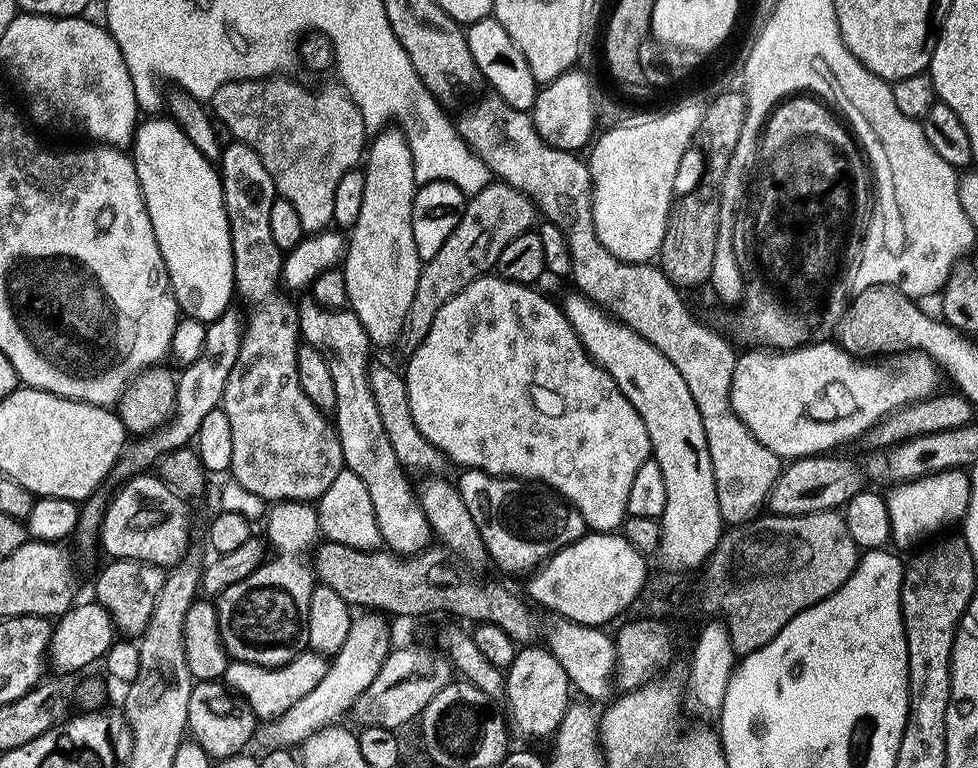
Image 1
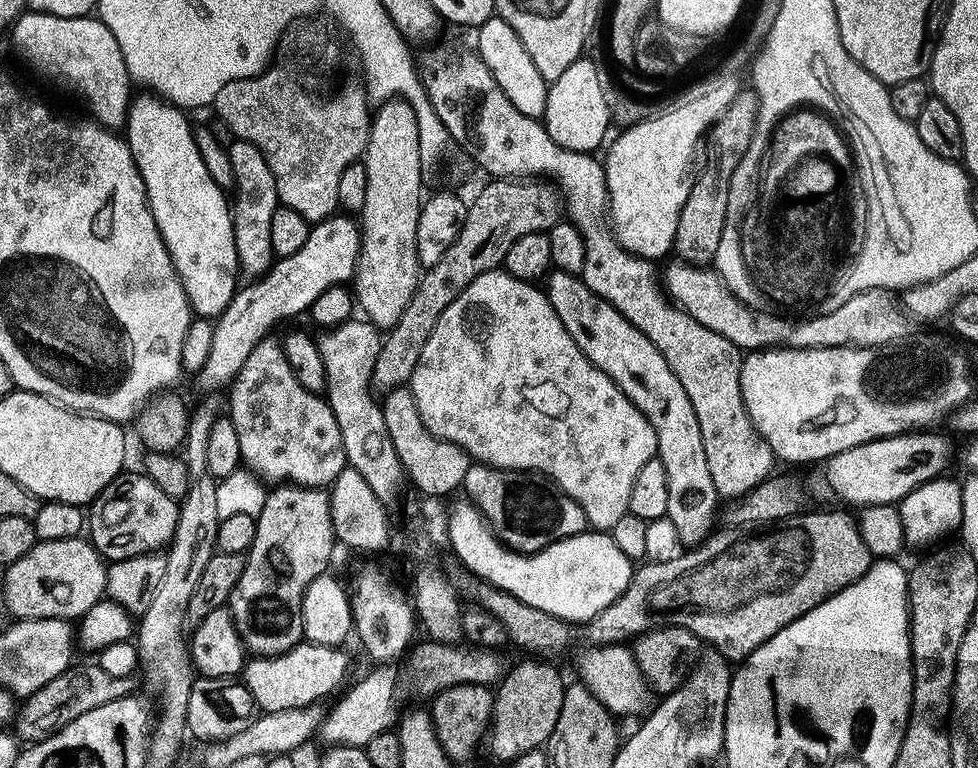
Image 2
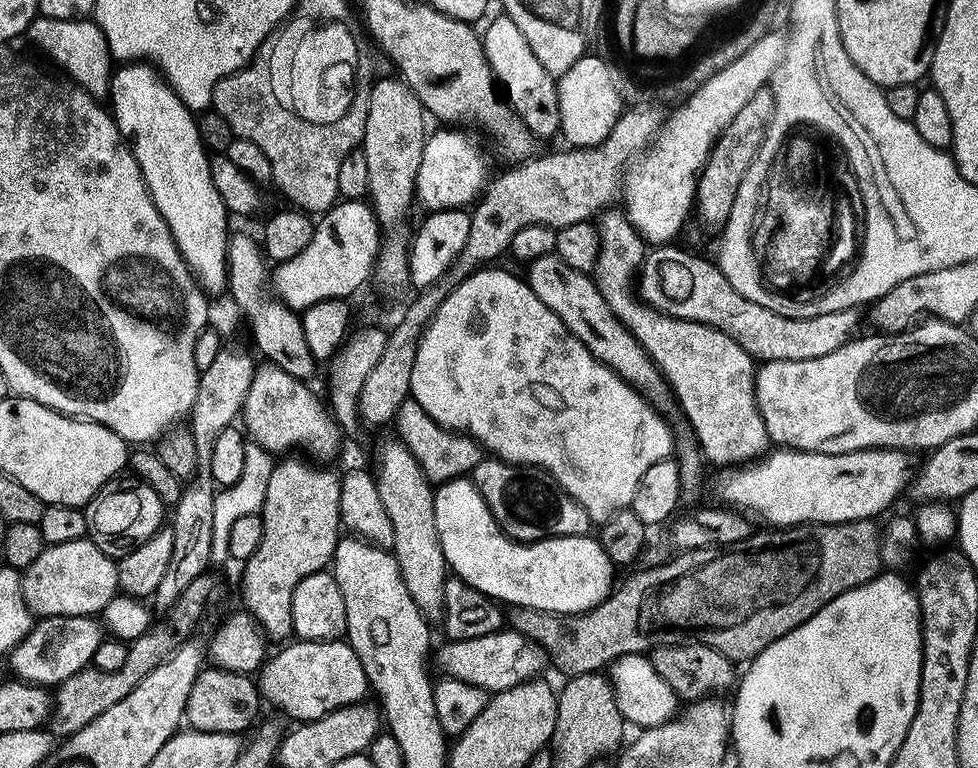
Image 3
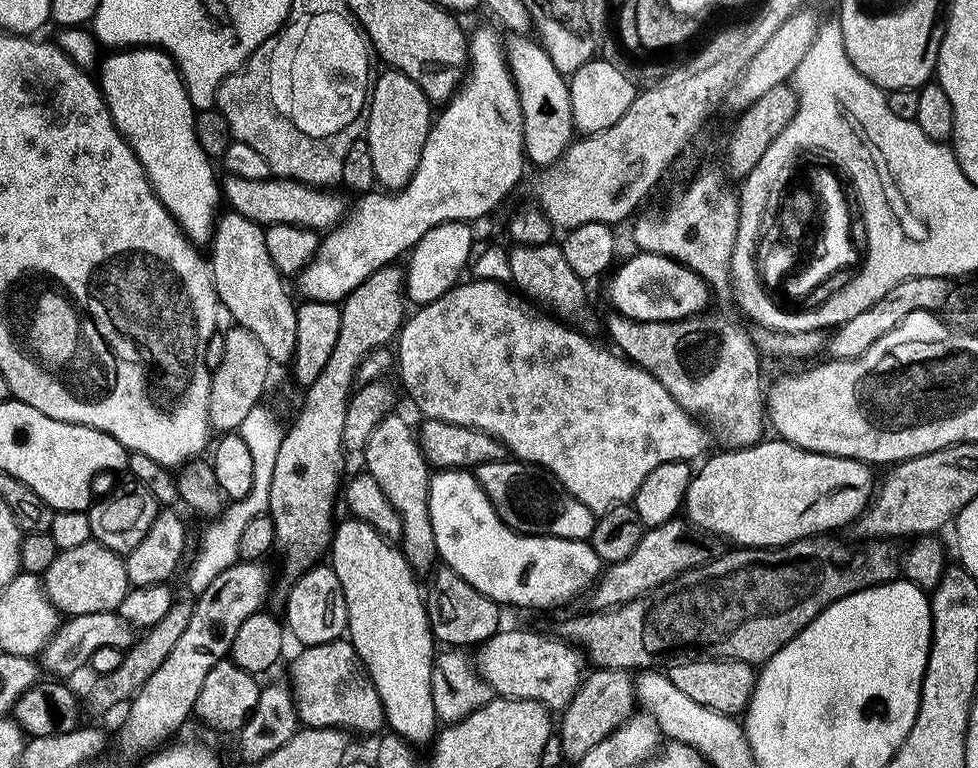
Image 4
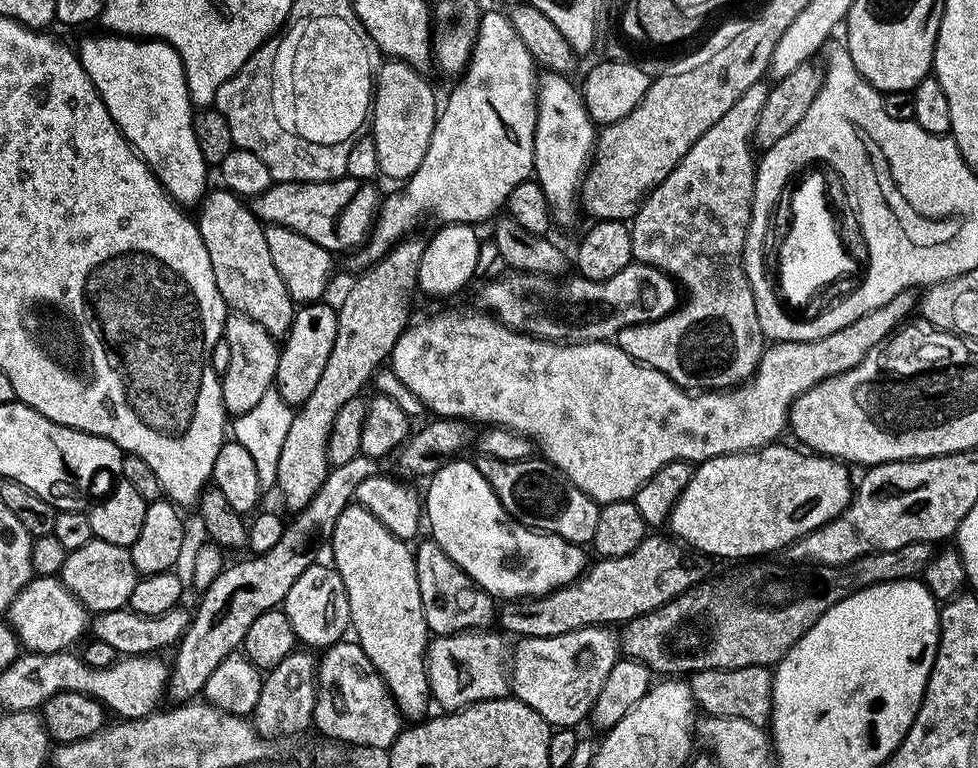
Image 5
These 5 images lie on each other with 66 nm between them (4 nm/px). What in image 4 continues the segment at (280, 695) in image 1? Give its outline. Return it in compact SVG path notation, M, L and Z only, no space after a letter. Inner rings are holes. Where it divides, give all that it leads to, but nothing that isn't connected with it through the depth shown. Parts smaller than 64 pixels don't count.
M341 638L325 644L310 644L299 649L300 653L292 660L292 680L290 687L296 701L296 715L301 725L310 728L343 728L349 733L376 732L385 727L384 706L372 679L364 671L364 664L358 658L351 640Z

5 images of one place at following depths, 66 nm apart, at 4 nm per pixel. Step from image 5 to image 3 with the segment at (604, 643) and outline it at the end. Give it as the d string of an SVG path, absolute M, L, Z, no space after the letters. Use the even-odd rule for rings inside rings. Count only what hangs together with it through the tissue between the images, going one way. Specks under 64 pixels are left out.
M501 630L494 634L486 634L482 638L444 642L437 652L435 649L434 664L444 671L445 677L461 680L482 689L483 692L495 694L539 677L544 664L546 668L546 657L537 644L530 642L522 634Z

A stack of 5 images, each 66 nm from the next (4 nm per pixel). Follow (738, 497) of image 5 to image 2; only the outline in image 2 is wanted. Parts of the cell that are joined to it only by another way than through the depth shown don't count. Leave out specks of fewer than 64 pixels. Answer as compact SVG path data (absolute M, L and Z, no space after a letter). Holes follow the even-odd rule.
M917 430L903 432L901 436L884 436L880 440L871 440L865 444L854 446L845 452L839 452L837 456L831 456L823 465L824 480L828 488L840 500L845 500L848 505L856 510L863 510L875 504L899 505L918 486L926 482L943 477L944 472L954 464L954 452L952 456L952 444L944 436L939 436L936 430Z

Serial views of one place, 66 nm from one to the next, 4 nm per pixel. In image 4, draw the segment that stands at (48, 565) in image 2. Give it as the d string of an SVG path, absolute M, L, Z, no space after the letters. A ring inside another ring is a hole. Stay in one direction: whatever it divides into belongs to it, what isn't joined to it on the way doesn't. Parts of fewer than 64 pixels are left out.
M93 539L74 550L57 551L54 562L42 574L42 583L57 612L68 616L117 611L130 587L124 556Z

